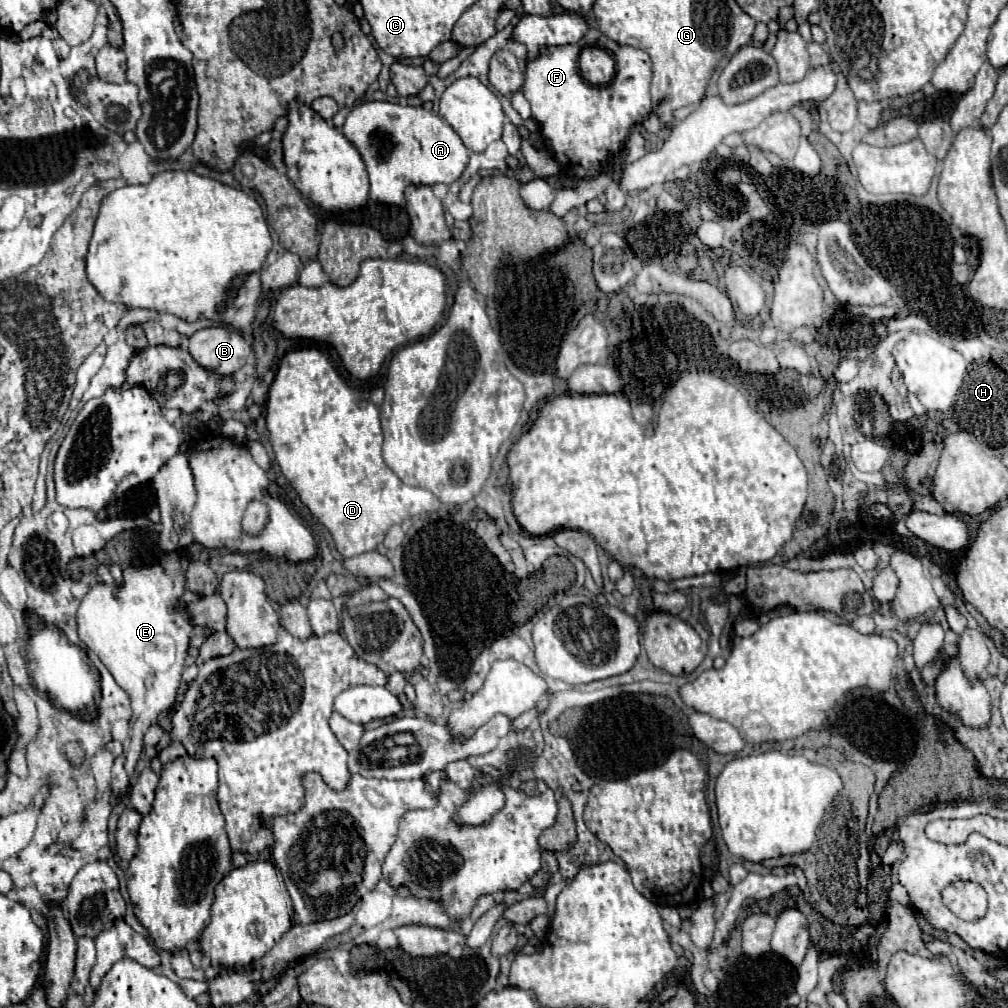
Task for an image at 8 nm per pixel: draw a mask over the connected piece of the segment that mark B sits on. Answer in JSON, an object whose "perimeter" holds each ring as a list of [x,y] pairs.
{"perimeter":[[[213,326],[197,330],[189,338],[189,352],[203,368],[209,368],[219,376],[227,376],[235,374],[245,364],[253,348],[241,332],[225,326]]]}

